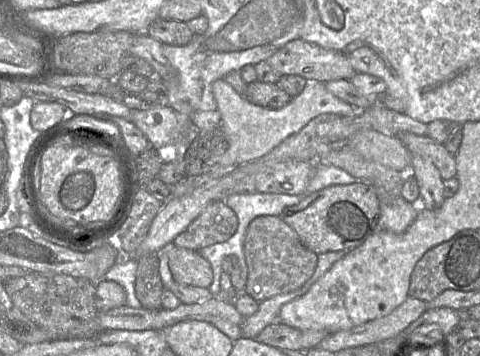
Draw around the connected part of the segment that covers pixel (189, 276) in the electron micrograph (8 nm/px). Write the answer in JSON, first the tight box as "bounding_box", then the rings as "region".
{"bounding_box":[162,242,213,288],"region":[[[174,242],[162,248],[167,251],[174,280],[184,286],[209,288],[213,282],[210,262],[198,251],[178,247]]]}

